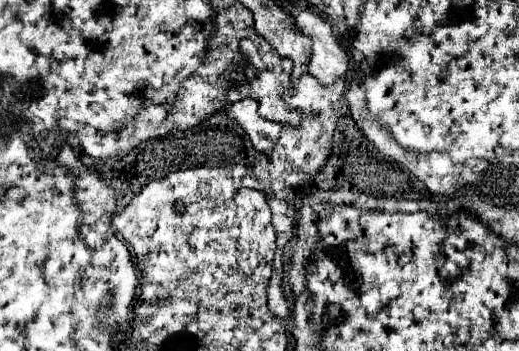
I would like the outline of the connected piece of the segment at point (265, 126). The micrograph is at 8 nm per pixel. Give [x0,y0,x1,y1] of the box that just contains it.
[223,98,281,154]

